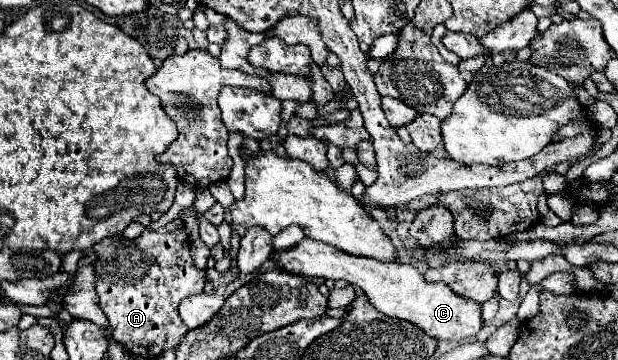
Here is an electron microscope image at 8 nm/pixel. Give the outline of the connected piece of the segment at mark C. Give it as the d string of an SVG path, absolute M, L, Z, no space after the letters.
M304 239L296 247L284 251L278 263L290 273L298 273L306 277L320 277L334 281L346 279L350 285L360 287L380 313L388 317L406 319L436 339L460 341L476 335L484 327L480 303L452 293L452 289L448 289L448 285L444 283L428 283L412 265L376 261L372 257L352 257L336 247L312 239Z

